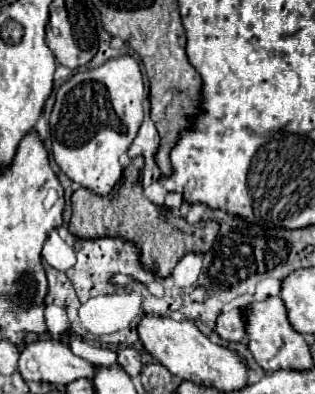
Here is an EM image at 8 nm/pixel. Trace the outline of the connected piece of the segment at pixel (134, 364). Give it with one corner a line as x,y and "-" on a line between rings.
126,346
126,348
118,350
118,364
128,372
130,378
134,378
134,376
138,376
142,372
140,352
134,350
132,346

